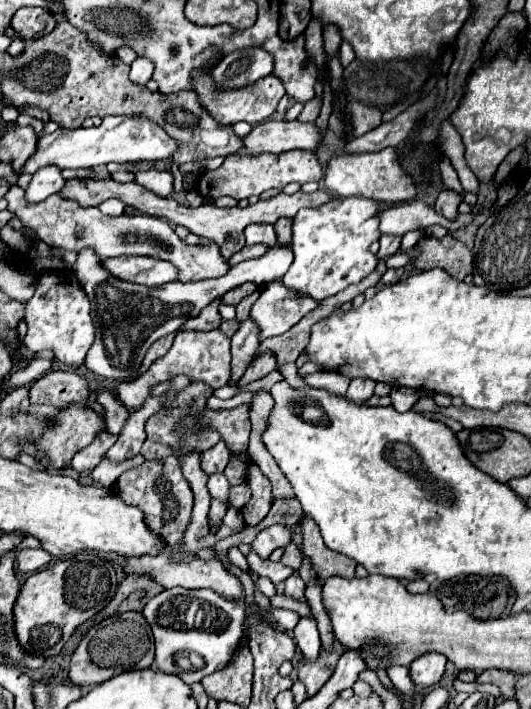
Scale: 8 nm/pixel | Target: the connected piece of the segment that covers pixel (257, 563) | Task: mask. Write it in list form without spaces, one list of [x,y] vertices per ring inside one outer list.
[[[251,550],[246,559],[252,571],[259,576],[268,577],[274,586],[277,586],[294,572],[292,568],[285,566],[281,562],[272,562],[269,559],[262,560],[254,550]]]

